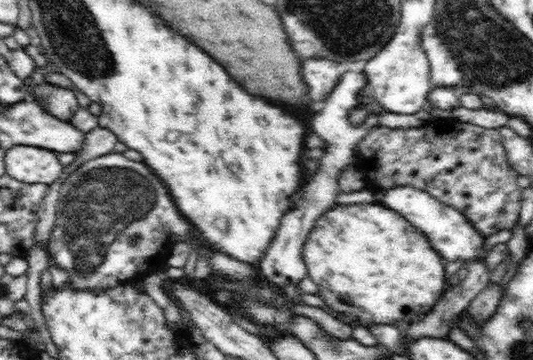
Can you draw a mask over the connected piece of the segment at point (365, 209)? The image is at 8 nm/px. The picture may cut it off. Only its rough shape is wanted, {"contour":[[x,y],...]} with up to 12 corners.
{"contour":[[380,203],[338,204],[307,275],[366,323],[434,309],[444,259]]}

